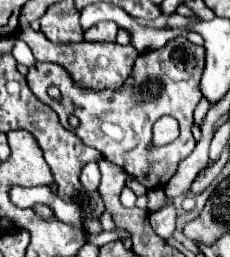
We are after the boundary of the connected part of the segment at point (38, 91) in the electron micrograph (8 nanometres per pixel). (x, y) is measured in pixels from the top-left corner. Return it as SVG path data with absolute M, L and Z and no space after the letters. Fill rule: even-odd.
M176 37L158 51L146 51L138 55L130 79L124 83L122 89L116 91L78 89L72 83L72 77L60 65L40 63L40 61L28 67L26 81L32 93L58 113L60 123L66 129L72 129L88 147L98 149L106 161L126 169L126 173L138 179L146 189L160 189L172 179L172 175L178 169L178 163L186 159L196 147L192 135L192 123L194 123L192 113L198 101L202 99L202 93L198 89L198 81L202 77L202 65L204 65L204 49L200 45L190 43L186 37ZM50 85L56 85L60 89L62 101L52 101L48 97L46 91ZM70 113L74 113L80 119L80 125L76 129L70 127L68 123ZM162 115L176 117L176 121L180 123L180 135L170 145L150 147L152 125Z

